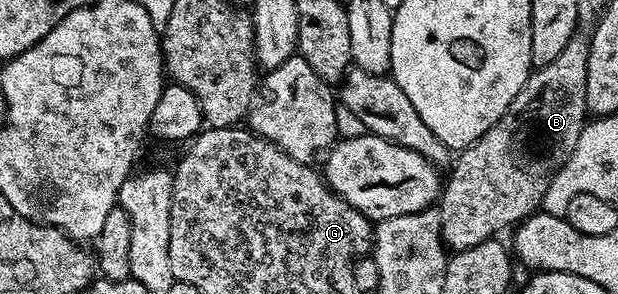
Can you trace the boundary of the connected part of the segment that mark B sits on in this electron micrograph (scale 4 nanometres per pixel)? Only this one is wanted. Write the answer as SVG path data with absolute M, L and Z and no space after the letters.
M575 38L560 50L556 62L531 71L520 94L508 110L474 144L461 149L449 169L450 181L445 181L440 192L440 226L442 242L451 253L468 250L480 242L497 237L501 228L517 225L543 207L546 191L551 191L554 175L566 165L576 138L580 138L582 125L587 123L586 87L588 86L588 54L590 45L585 39Z

